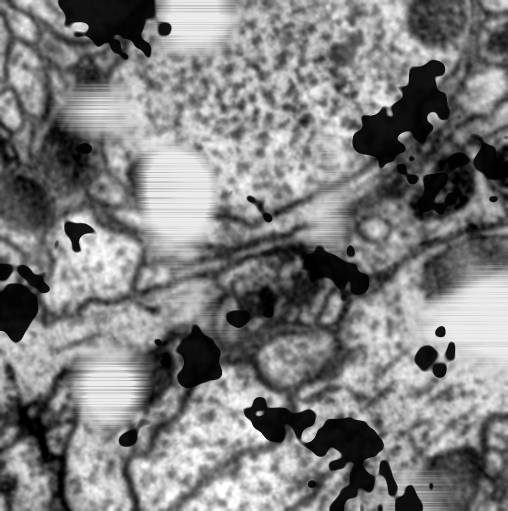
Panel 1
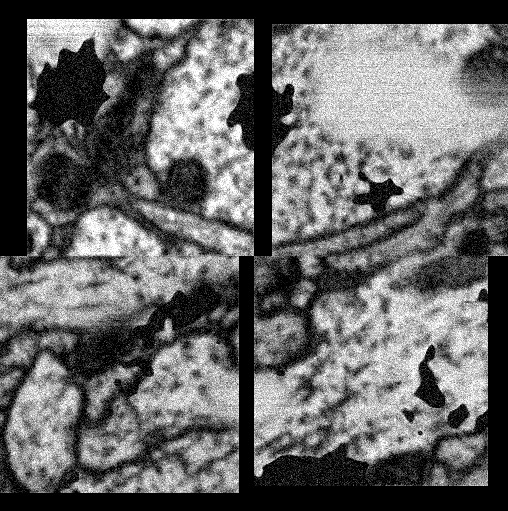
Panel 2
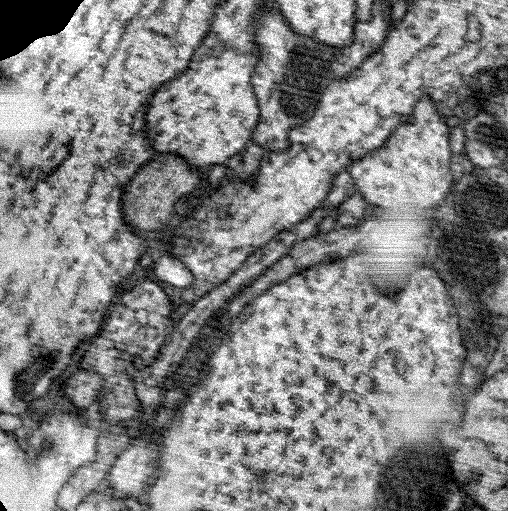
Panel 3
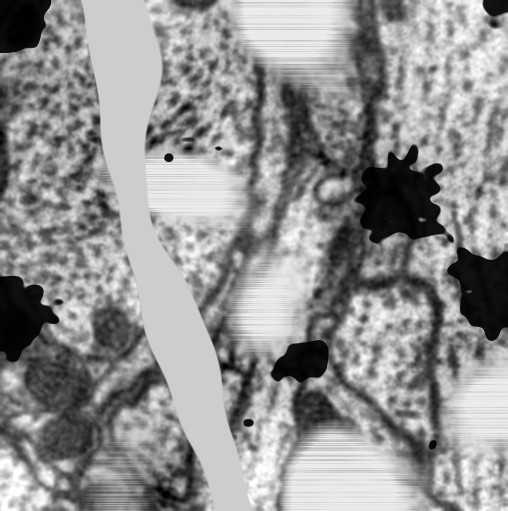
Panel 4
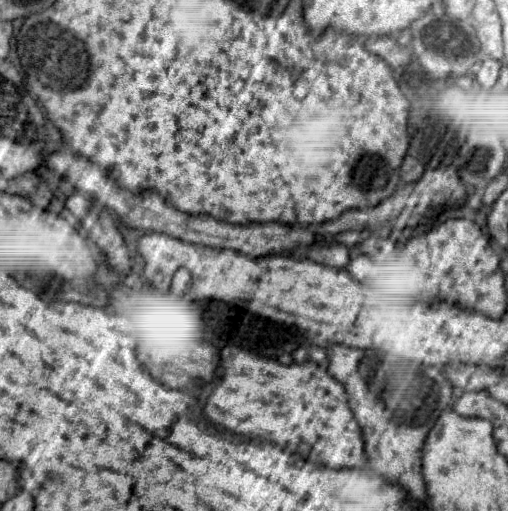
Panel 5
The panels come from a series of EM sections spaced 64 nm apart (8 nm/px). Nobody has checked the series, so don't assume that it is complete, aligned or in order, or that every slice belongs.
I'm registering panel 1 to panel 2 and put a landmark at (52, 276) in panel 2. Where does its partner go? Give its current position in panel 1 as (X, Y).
(77, 327)

